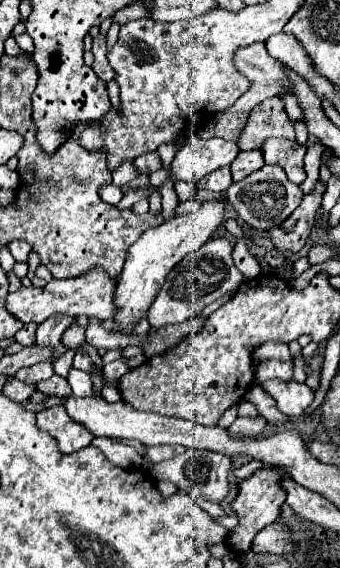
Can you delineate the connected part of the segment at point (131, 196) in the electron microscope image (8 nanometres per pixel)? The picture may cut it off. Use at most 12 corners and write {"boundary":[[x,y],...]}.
{"boundary":[[157,189],[130,190],[116,207],[131,208],[139,200],[149,197]]}

